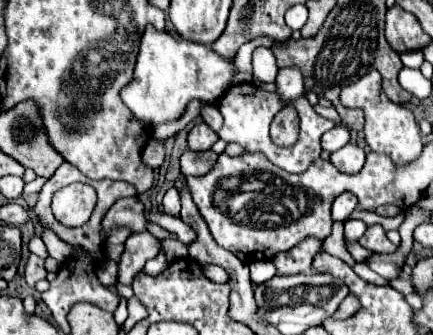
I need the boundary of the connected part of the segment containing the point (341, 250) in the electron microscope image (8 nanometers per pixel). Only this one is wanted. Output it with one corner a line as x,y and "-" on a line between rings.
334,223
334,231
330,233
330,237
324,241
324,251
334,255
334,257
340,257
344,263
348,263
350,267
354,267
354,259
352,255
348,253
346,245
344,245
344,225
342,223

